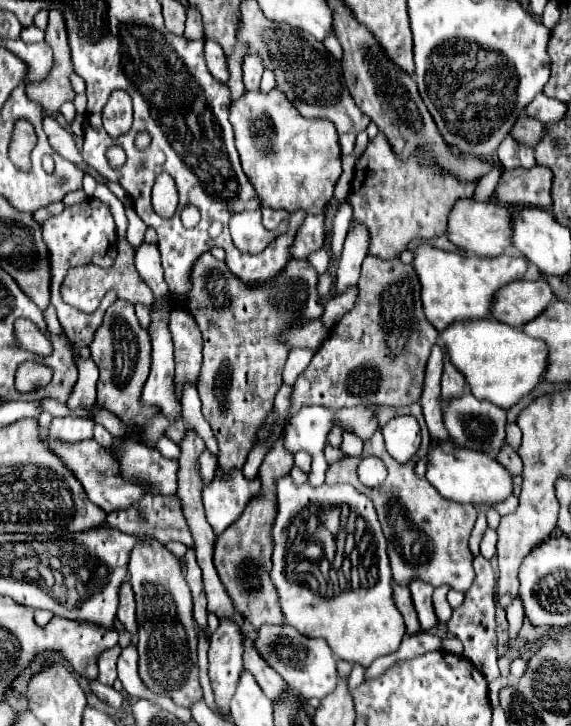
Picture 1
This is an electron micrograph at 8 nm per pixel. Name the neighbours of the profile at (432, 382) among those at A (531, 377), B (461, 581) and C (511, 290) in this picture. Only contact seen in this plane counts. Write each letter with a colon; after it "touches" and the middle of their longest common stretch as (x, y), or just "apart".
A: touches (441, 349)
B: touches (425, 421)
C: apart

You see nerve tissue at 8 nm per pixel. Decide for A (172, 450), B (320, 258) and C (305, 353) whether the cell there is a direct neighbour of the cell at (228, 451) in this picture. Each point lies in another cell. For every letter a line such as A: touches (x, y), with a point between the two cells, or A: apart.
A: apart
B: touches (312, 266)
C: touches (284, 365)

